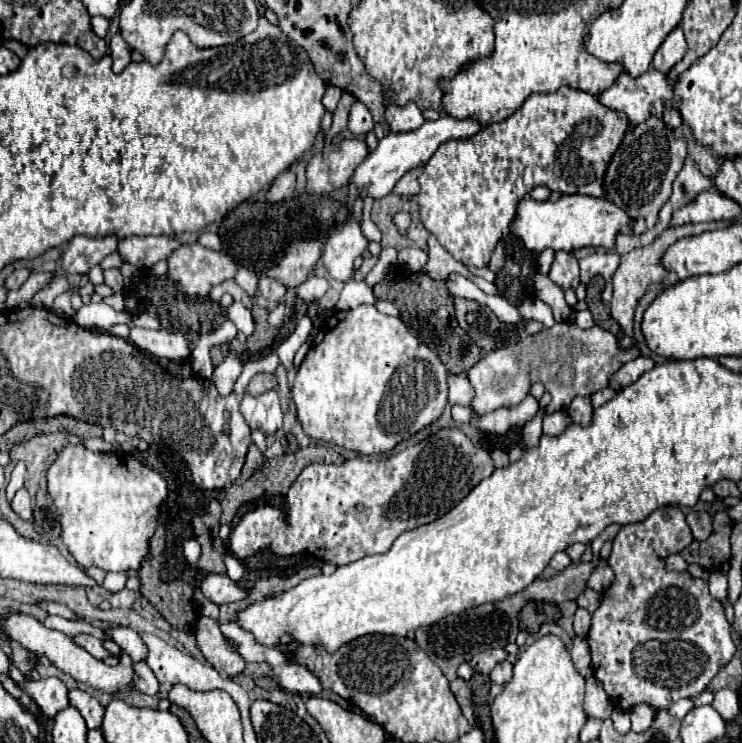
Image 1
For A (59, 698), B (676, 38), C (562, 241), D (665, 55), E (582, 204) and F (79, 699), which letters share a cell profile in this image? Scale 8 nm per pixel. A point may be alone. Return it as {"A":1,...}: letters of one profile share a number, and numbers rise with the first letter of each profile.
{"A":1,"B":2,"C":3,"D":2,"E":3,"F":4}

